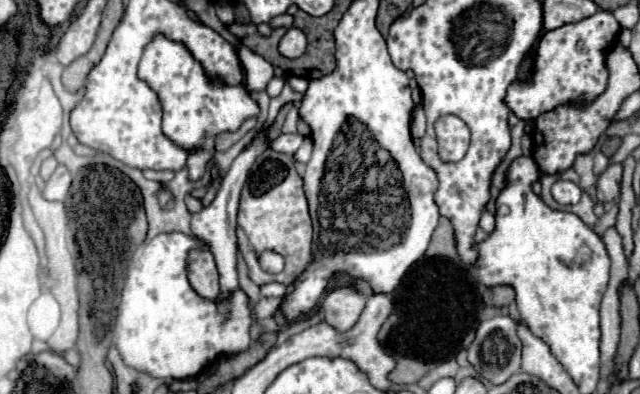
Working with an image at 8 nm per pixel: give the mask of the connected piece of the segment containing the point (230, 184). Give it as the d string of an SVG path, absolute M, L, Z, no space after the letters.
M259 132L253 140L253 144L243 150L235 162L231 164L231 168L227 170L225 178L223 178L223 184L215 196L215 200L205 206L203 210L199 210L197 214L193 214L191 218L191 230L193 234L203 240L209 248L209 252L215 256L215 262L217 262L217 270L219 270L219 276L221 276L221 292L219 292L219 300L231 300L233 294L239 290L239 280L237 280L237 236L235 236L235 226L237 226L237 208L239 208L239 194L241 194L241 188L247 180L247 172L249 168L253 166L255 158L267 148L267 142L265 142L265 134Z

